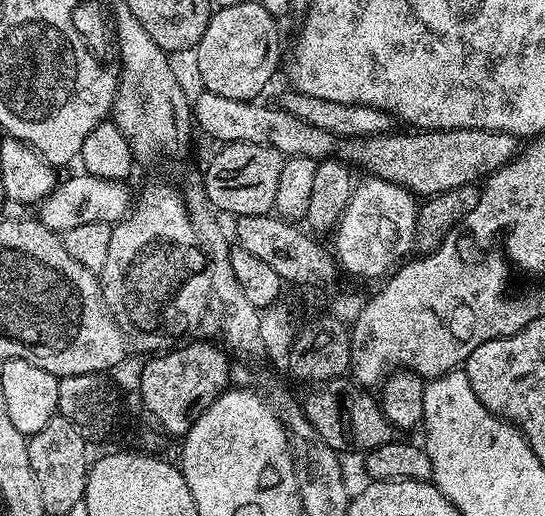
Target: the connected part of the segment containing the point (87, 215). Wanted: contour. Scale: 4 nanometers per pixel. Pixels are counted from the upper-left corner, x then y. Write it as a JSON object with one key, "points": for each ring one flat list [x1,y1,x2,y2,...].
{"points":[[77,172,72,178,58,183,49,196,38,203,38,221,45,224,45,228,62,232,69,228,77,228,80,224,101,224,102,222,116,223,127,216,133,205,133,190,127,187,126,181,117,179,101,179,84,172]]}

